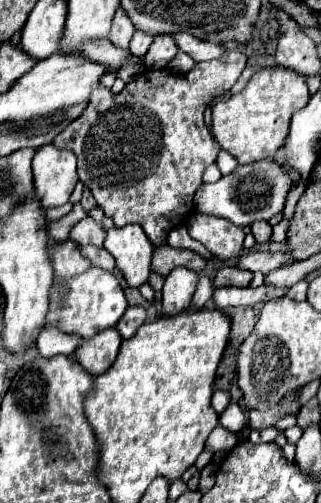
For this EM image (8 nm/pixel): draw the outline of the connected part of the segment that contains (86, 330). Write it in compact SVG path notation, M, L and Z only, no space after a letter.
M92 268L70 280L70 292L62 304L58 300L58 288L52 286L46 326L54 324L64 332L80 334L82 338L94 338L98 332L116 326L116 322L122 318L126 308L128 308L128 302L126 302L124 292L122 292L118 280L114 278L114 274L104 272L100 268Z

